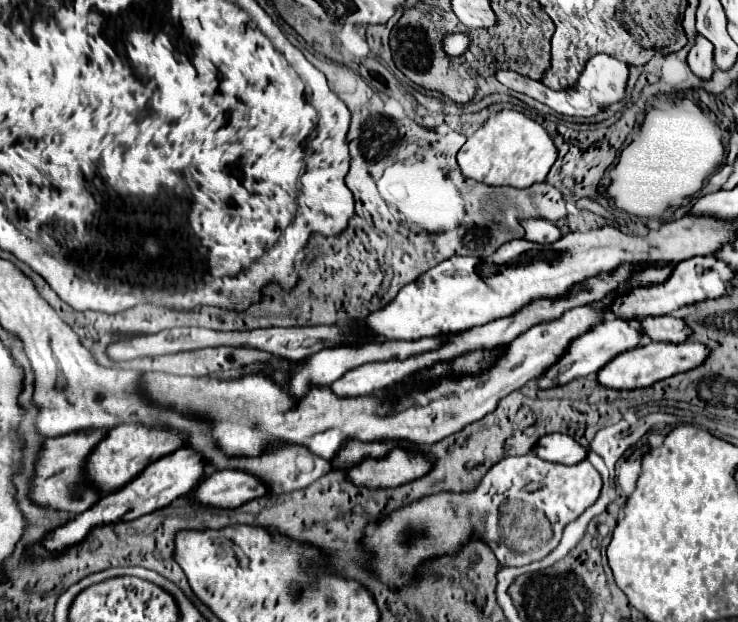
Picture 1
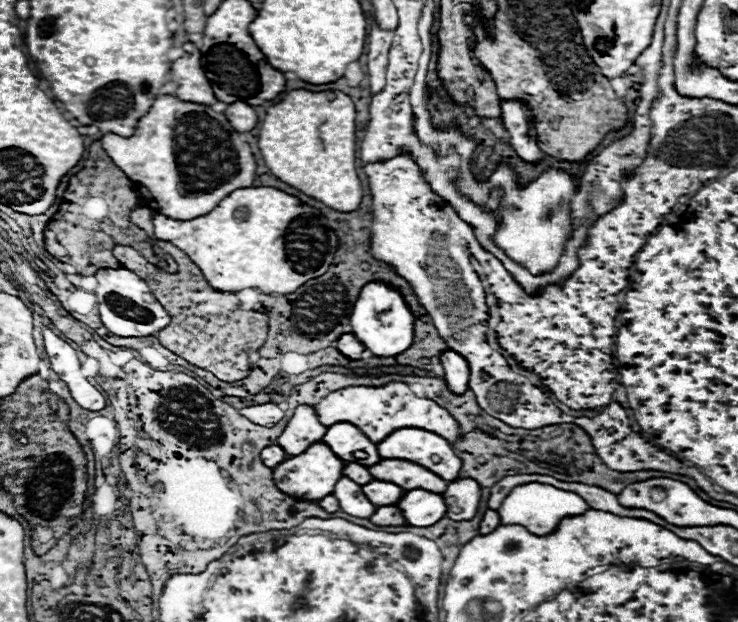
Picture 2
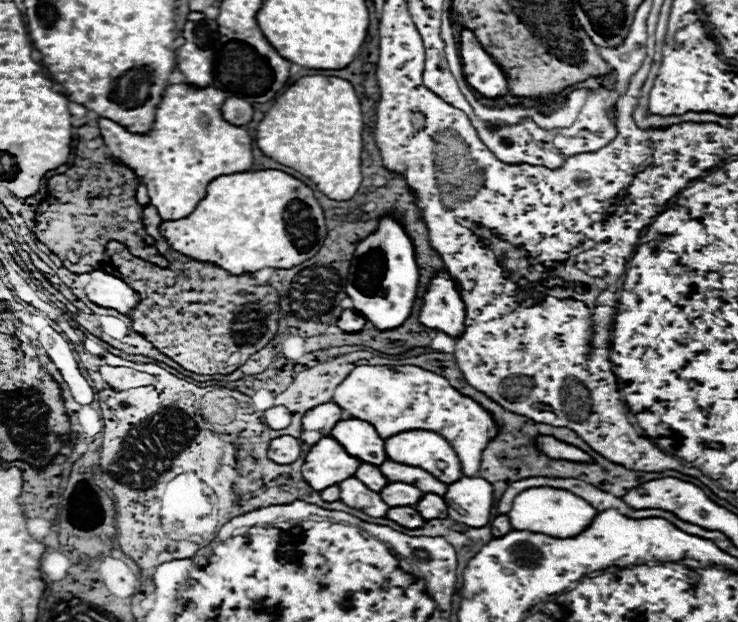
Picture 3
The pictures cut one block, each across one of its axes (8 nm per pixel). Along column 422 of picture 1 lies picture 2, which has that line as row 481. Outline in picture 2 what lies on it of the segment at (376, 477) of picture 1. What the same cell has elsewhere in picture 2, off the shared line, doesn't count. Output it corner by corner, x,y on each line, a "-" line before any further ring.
462,478
448,484
446,492
442,494
446,500
446,516
460,522
474,518
480,502
480,486
476,480

